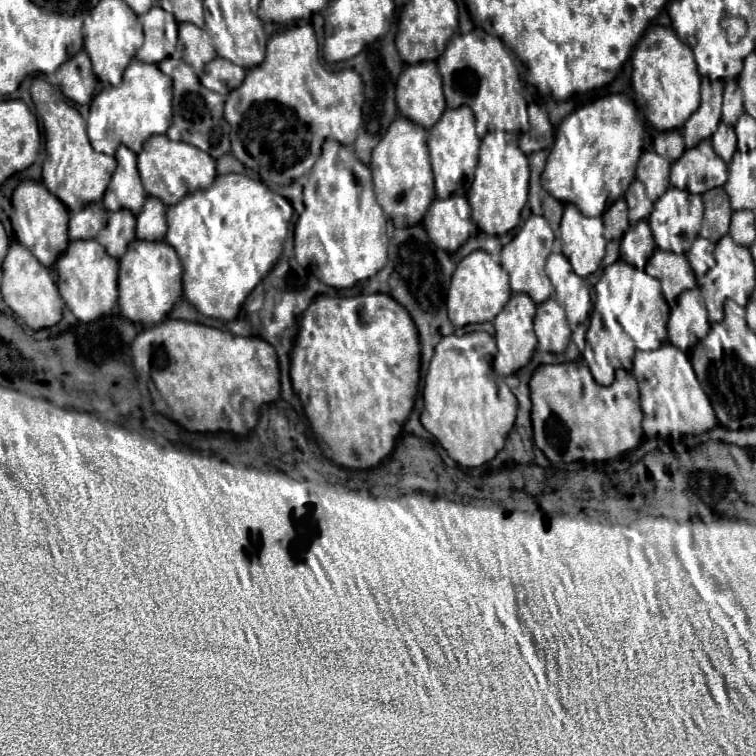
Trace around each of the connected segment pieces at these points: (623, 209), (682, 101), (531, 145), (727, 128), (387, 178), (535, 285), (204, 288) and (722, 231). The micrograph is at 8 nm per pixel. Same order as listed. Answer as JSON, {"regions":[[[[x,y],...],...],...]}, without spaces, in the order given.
{"regions":[[[[625,199],[615,201],[605,213],[603,213],[603,223],[605,223],[605,239],[621,239],[623,233],[629,229],[629,219],[627,219],[627,203]]],[[[653,27],[649,29],[641,41],[637,43],[635,51],[633,51],[633,91],[639,93],[645,101],[647,101],[647,109],[645,109],[645,117],[649,119],[649,123],[659,129],[659,131],[669,131],[669,129],[681,129],[687,121],[687,117],[691,117],[691,113],[695,113],[695,109],[699,109],[699,85],[701,85],[701,77],[697,71],[697,63],[693,57],[693,51],[679,41],[679,37],[675,37],[675,31],[671,27]]],[[[529,105],[529,123],[531,129],[521,135],[519,147],[529,155],[539,149],[549,149],[553,145],[553,125],[549,123],[547,111],[541,109],[539,105]]],[[[721,123],[717,133],[711,137],[711,143],[713,143],[713,149],[719,157],[723,157],[723,161],[731,161],[735,149],[737,149],[737,137],[735,137],[735,131],[731,125],[725,125]]],[[[397,117],[373,149],[369,167],[373,171],[377,203],[393,219],[395,227],[411,227],[421,223],[427,213],[427,205],[435,199],[431,161],[427,153],[427,131],[421,125],[407,121],[407,117]]],[[[531,215],[525,225],[521,227],[519,235],[503,247],[501,251],[501,267],[509,273],[511,279],[511,289],[515,293],[527,293],[535,303],[543,303],[553,295],[553,285],[549,277],[545,275],[545,259],[551,255],[551,245],[553,245],[553,231],[545,217]]],[[[235,173],[219,175],[209,189],[187,193],[187,197],[183,197],[177,205],[171,205],[167,209],[169,229],[165,241],[177,251],[183,263],[183,293],[187,301],[205,317],[233,321],[253,287],[277,263],[291,215],[293,207],[285,197],[271,191],[261,181]]],[[[715,187],[707,193],[703,193],[703,205],[705,205],[705,217],[701,225],[701,237],[717,243],[721,237],[729,233],[729,221],[731,221],[731,205],[727,201],[727,193],[723,187]]]]}

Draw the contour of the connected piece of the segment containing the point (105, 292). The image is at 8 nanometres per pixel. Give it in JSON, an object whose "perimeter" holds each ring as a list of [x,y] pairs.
{"perimeter":[[[95,239],[69,243],[65,255],[55,263],[53,271],[57,273],[59,295],[79,321],[95,321],[113,309],[117,303],[117,269],[117,259],[107,255],[103,245],[99,245]]]}

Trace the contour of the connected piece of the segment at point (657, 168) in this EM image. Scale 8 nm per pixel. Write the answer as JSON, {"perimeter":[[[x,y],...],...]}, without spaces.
{"perimeter":[[[645,151],[639,159],[637,167],[637,179],[645,185],[647,195],[651,201],[659,199],[667,189],[669,189],[669,169],[671,161],[665,157],[659,157],[655,151]]]}

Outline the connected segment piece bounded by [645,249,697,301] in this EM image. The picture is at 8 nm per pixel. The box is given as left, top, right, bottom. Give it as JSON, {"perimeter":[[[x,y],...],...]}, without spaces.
{"perimeter":[[[657,249],[655,255],[651,257],[651,261],[647,263],[645,271],[661,281],[663,291],[665,291],[667,299],[671,299],[671,301],[675,301],[679,297],[679,293],[697,287],[695,273],[693,273],[689,261],[685,259],[685,255],[663,253],[661,249]]]}

